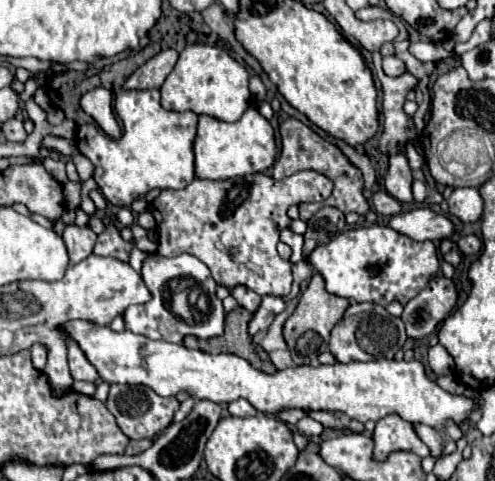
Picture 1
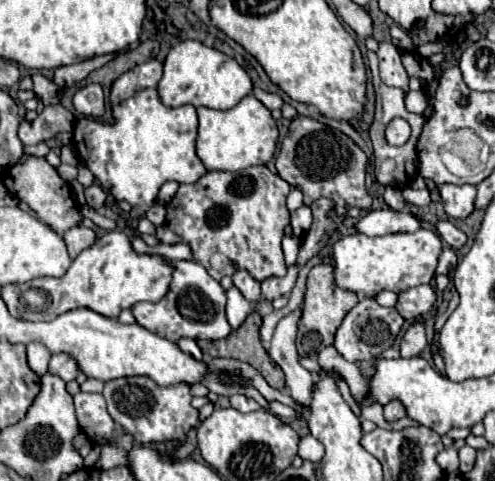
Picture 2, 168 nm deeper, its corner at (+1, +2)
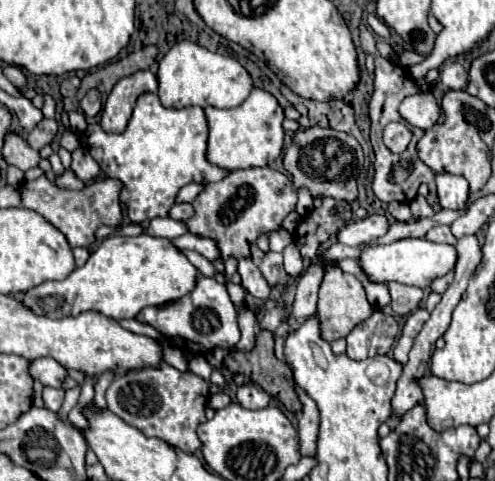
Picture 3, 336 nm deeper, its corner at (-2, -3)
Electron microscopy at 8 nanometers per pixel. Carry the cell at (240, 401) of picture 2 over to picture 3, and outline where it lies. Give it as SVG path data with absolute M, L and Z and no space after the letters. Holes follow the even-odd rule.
M240 385L236 395L240 405L244 405L246 409L264 409L270 403L270 395L258 385Z

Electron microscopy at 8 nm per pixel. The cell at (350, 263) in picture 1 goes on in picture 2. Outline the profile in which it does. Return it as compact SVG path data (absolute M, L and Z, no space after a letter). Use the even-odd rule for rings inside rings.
M417 230L413 234L385 234L369 238L361 232L339 238L333 244L331 264L335 268L335 286L355 292L357 296L373 298L381 290L405 292L419 284L431 284L441 254L441 238L431 230Z

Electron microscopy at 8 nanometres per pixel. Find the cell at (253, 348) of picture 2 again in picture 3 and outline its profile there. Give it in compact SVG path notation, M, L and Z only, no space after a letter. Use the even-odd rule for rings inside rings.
M262 329L258 331L256 335L256 347L248 353L242 353L242 351L230 351L230 355L224 359L224 367L232 373L240 373L240 375L246 375L248 379L252 379L254 383L258 383L266 393L270 393L272 397L278 397L284 407L292 413L298 413L302 409L302 403L296 395L296 389L294 389L294 377L292 377L292 369L288 369L288 365L284 365L284 361L278 361L276 355L274 355L274 347L272 347L272 333Z

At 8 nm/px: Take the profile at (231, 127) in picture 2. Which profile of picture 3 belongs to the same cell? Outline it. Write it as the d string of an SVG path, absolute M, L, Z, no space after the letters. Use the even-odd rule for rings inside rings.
M252 89L248 99L234 107L234 109L218 109L206 107L206 119L210 127L208 139L208 161L234 171L234 169L250 169L250 167L264 167L280 157L284 147L284 109L276 101L276 97L262 89Z

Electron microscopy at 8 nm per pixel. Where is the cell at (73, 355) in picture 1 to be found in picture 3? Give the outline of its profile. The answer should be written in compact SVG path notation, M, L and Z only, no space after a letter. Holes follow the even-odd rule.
M40 357L30 361L28 373L48 387L60 387L62 381L66 379L66 369L52 357Z

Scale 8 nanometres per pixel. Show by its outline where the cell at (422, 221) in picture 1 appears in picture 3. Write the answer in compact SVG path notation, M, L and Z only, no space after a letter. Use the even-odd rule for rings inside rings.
M370 215L362 221L342 227L336 233L336 239L338 239L338 243L356 247L356 245L364 245L364 243L370 243L370 241L382 237L386 233L386 229L388 229L388 221L384 215Z

